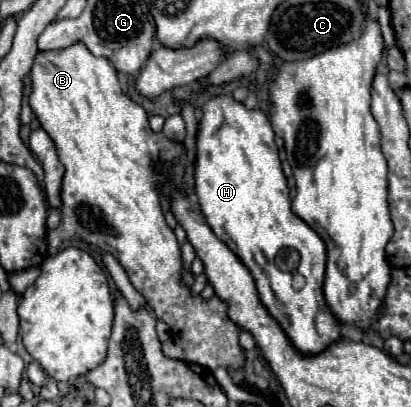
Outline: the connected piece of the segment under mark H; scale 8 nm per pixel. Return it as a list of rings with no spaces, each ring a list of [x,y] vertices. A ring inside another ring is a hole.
[[[228,94],[214,96],[202,104],[202,118],[196,134],[194,192],[208,226],[250,268],[260,300],[280,322],[290,342],[304,354],[318,354],[328,348],[328,344],[338,340],[340,324],[328,310],[322,294],[326,246],[324,240],[290,210],[288,184],[278,158],[274,130],[262,110],[248,110],[242,102],[236,102]],[[296,272],[306,278],[306,286],[302,290],[292,288],[292,278]]]

